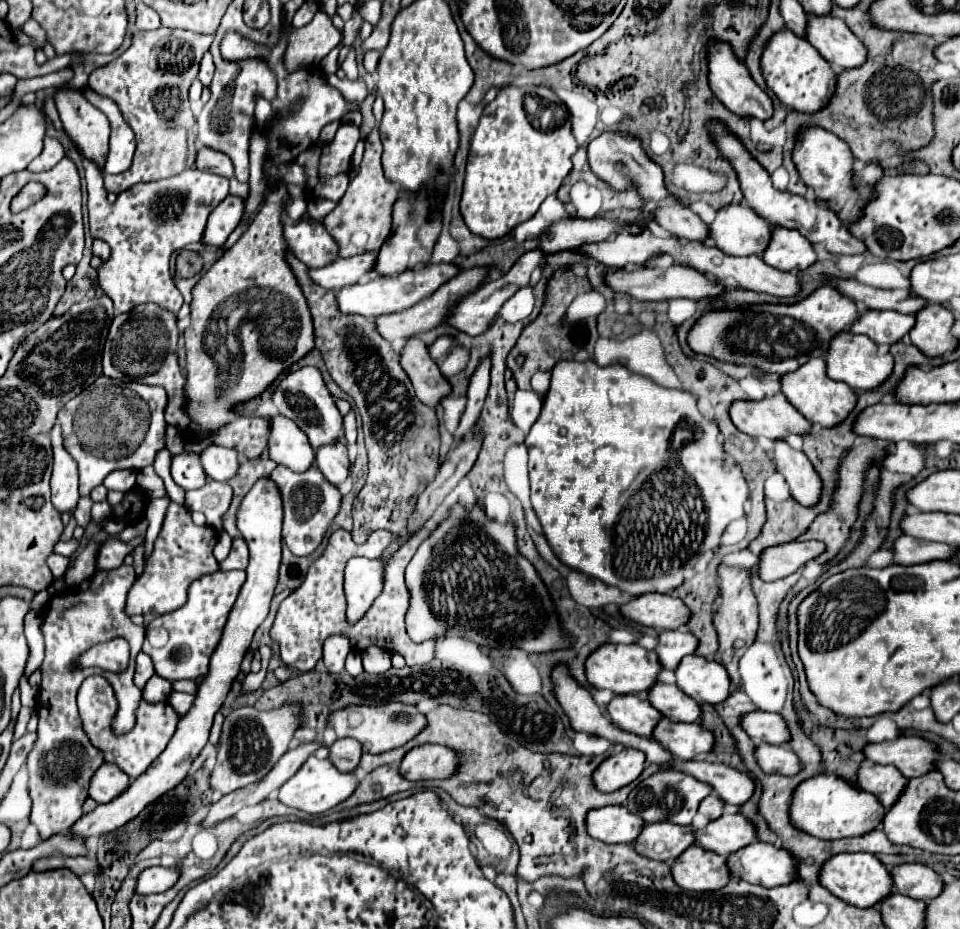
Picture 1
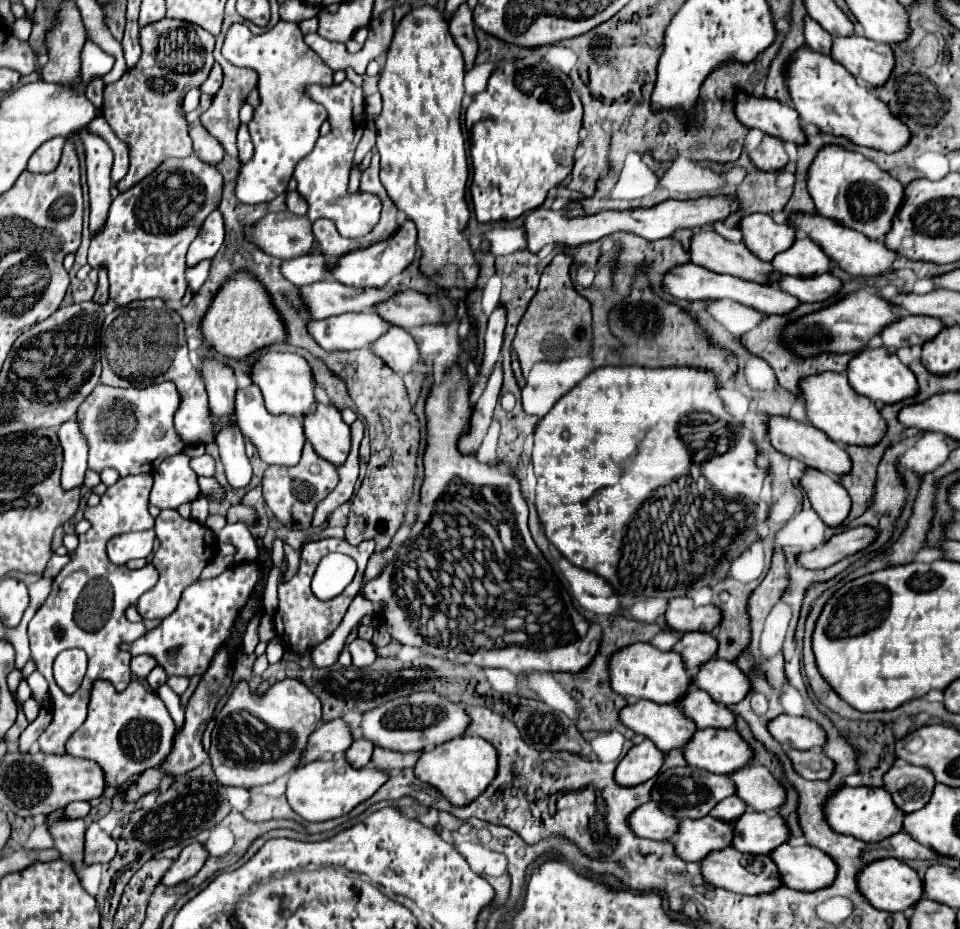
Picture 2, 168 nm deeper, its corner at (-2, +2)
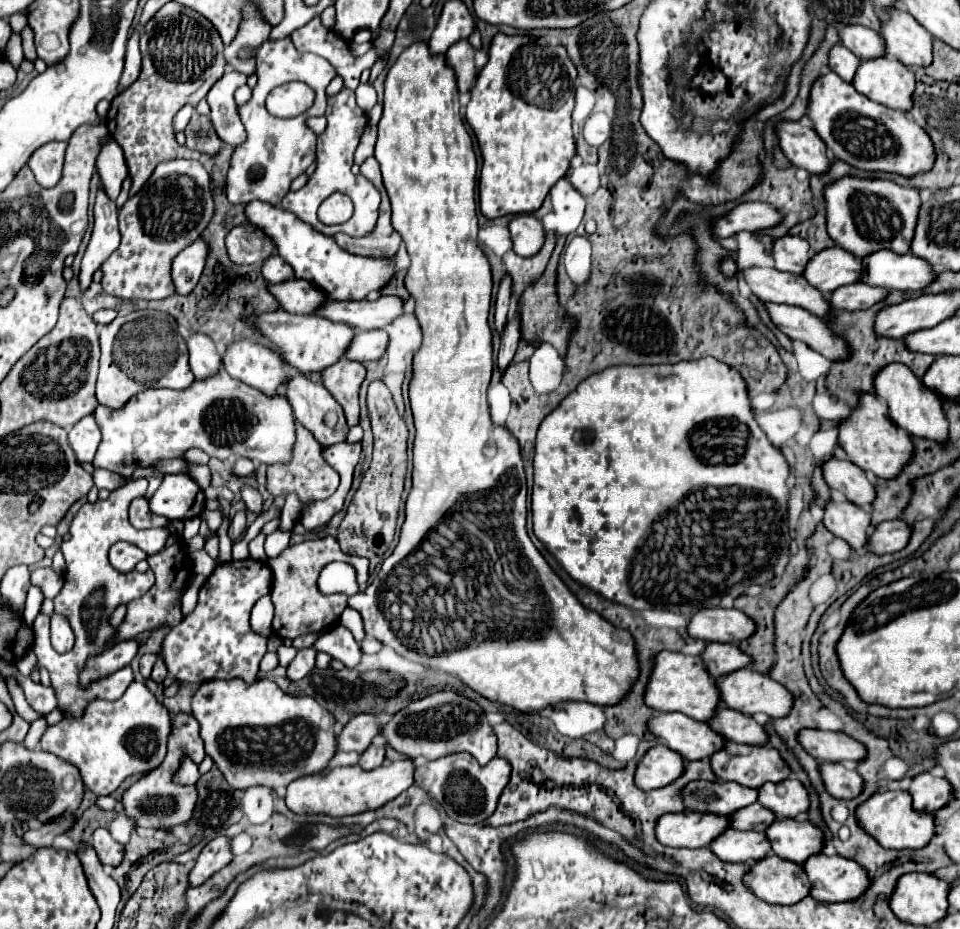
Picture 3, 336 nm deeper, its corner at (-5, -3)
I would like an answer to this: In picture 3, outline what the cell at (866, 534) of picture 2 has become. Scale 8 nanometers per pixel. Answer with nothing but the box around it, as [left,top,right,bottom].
[867,520,911,554]

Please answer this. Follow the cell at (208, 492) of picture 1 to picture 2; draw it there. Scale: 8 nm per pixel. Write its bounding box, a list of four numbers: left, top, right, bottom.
[198,477,222,499]

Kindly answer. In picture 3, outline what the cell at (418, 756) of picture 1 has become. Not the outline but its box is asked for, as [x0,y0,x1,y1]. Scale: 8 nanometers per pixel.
[415,752,511,824]

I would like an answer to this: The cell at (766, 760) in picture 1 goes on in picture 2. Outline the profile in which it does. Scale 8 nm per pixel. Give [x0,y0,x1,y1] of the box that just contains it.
[788,749,834,781]

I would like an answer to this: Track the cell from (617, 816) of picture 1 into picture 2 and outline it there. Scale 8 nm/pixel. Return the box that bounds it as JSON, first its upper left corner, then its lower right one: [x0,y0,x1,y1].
[630,801,678,841]

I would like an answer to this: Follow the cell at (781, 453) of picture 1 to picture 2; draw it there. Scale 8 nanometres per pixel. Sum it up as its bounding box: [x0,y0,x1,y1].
[800,469,852,529]

